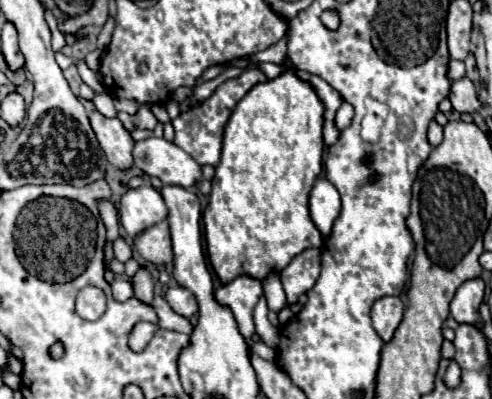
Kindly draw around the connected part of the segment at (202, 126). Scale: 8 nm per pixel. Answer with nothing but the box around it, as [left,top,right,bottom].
[172,69,268,167]

